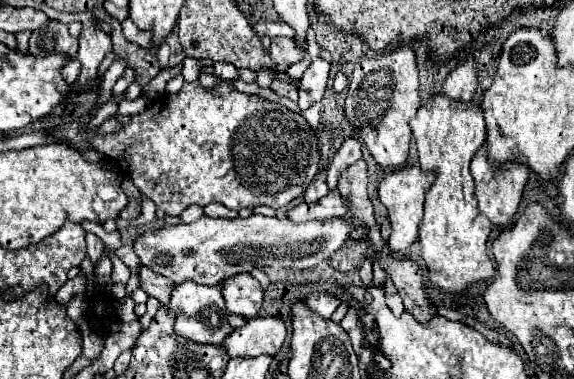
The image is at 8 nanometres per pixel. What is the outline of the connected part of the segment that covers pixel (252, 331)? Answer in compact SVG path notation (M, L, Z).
M258 316L246 322L246 326L238 328L230 338L226 338L224 346L232 358L236 356L258 356L270 354L274 356L286 338L286 324L278 316Z

